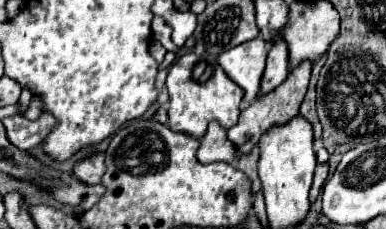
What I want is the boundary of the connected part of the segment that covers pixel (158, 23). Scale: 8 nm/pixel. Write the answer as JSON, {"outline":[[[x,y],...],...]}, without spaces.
{"outline":[[[153,17],[151,27],[153,27],[153,37],[155,37],[159,43],[163,43],[163,47],[165,47],[167,51],[177,51],[175,43],[171,41],[171,27],[169,27],[161,17]]]}

